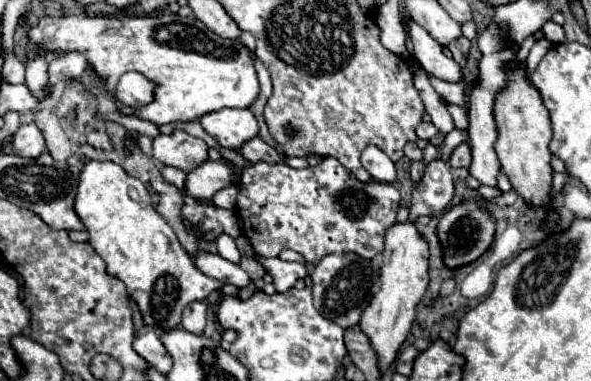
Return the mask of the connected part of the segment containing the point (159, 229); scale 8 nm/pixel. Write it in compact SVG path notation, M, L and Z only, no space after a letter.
M86 162L74 198L74 210L88 232L88 244L106 262L106 272L122 280L128 296L138 304L142 320L158 332L180 326L182 310L196 300L208 298L224 282L198 272L180 246L172 228L152 208L150 194L138 178L126 174L114 162Z

